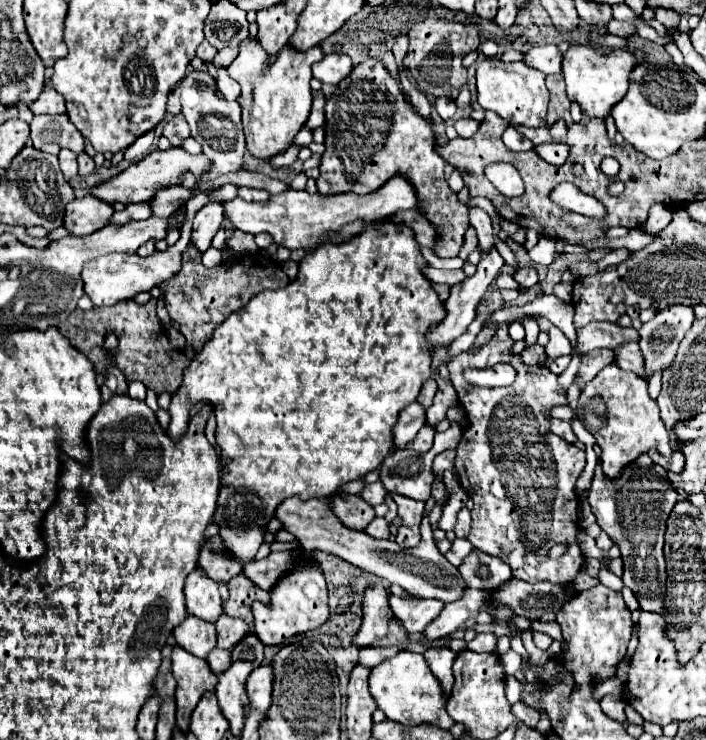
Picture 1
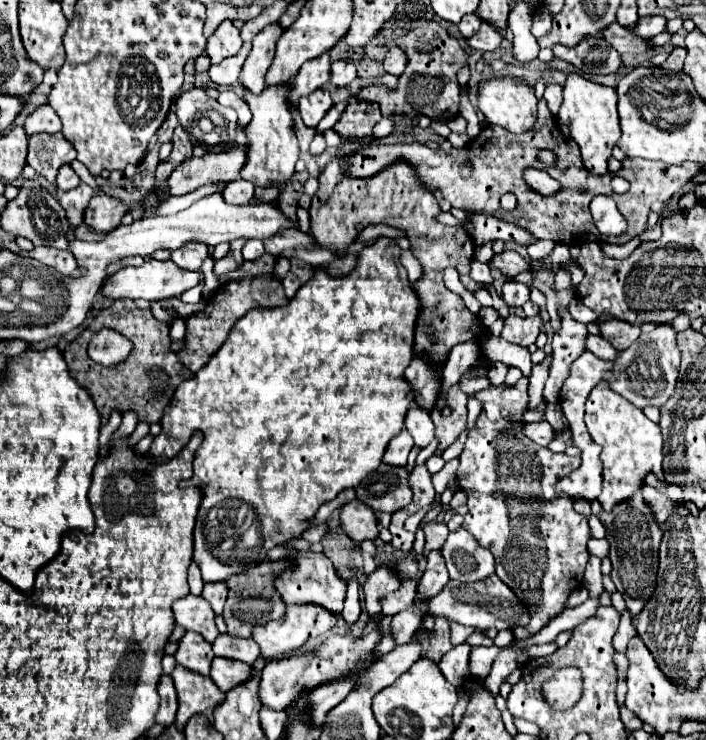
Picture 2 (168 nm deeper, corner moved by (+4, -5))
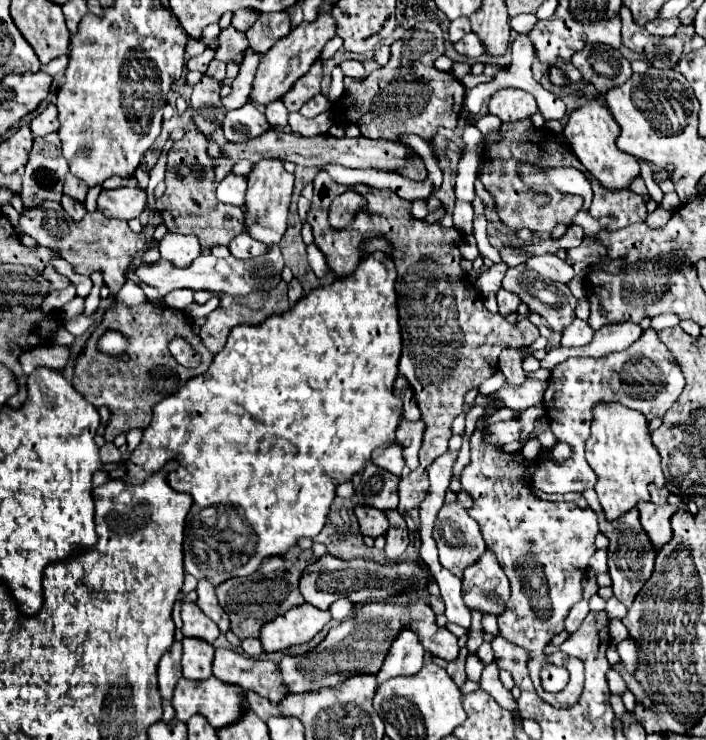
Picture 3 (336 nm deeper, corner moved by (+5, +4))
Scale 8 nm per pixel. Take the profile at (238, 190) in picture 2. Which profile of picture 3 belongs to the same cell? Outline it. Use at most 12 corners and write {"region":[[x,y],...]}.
{"region":[[232,172],[218,184],[218,200],[242,206],[246,176]]}

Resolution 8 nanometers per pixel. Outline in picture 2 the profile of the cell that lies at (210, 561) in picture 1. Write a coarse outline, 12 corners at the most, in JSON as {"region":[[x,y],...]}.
{"region":[[205,583],[203,597],[213,611],[223,613],[227,583]]}

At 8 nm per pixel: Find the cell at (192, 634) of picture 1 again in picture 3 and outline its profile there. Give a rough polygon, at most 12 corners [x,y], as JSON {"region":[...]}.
{"region":[[184,638],[186,680],[212,676],[214,646]]}

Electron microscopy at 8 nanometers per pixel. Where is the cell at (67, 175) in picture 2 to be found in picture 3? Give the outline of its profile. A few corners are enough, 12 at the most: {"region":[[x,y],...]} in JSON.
{"region":[[68,174],[64,194],[84,202],[88,186]]}

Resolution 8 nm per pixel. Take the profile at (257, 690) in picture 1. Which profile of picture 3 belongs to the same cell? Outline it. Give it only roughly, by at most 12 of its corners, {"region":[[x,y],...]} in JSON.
{"region":[[426,598],[364,604],[306,656],[284,656],[290,692],[376,674],[402,628],[458,658]]}

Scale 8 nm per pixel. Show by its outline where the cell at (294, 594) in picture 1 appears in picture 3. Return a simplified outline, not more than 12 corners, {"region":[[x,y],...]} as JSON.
{"region":[[312,604],[262,628],[266,652],[306,644],[330,620]]}

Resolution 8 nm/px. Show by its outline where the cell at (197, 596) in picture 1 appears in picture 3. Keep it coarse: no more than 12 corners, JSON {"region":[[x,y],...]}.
{"region":[[190,592],[182,606],[182,634],[212,644],[220,630]]}

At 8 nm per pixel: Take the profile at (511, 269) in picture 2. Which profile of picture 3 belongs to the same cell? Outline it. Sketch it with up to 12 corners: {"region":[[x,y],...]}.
{"region":[[550,254],[528,258],[528,266],[568,284],[576,276],[568,262]]}

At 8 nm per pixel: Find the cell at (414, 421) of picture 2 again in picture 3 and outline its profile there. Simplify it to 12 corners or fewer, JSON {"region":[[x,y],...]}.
{"region":[[400,422],[396,442],[410,470],[418,468],[424,422]]}

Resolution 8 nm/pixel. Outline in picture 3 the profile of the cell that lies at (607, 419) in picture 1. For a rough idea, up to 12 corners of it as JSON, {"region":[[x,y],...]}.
{"region":[[596,406],[586,460],[608,522],[666,482],[644,414]]}

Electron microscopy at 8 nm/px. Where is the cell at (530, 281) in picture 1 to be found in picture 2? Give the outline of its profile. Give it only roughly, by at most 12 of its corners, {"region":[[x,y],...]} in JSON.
{"region":[[507,281],[503,301],[509,307],[521,307],[529,301],[529,287]]}

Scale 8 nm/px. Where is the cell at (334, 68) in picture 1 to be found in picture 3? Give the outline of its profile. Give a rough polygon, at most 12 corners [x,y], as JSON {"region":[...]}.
{"region":[[356,60],[340,64],[344,76],[362,80],[364,66]]}

